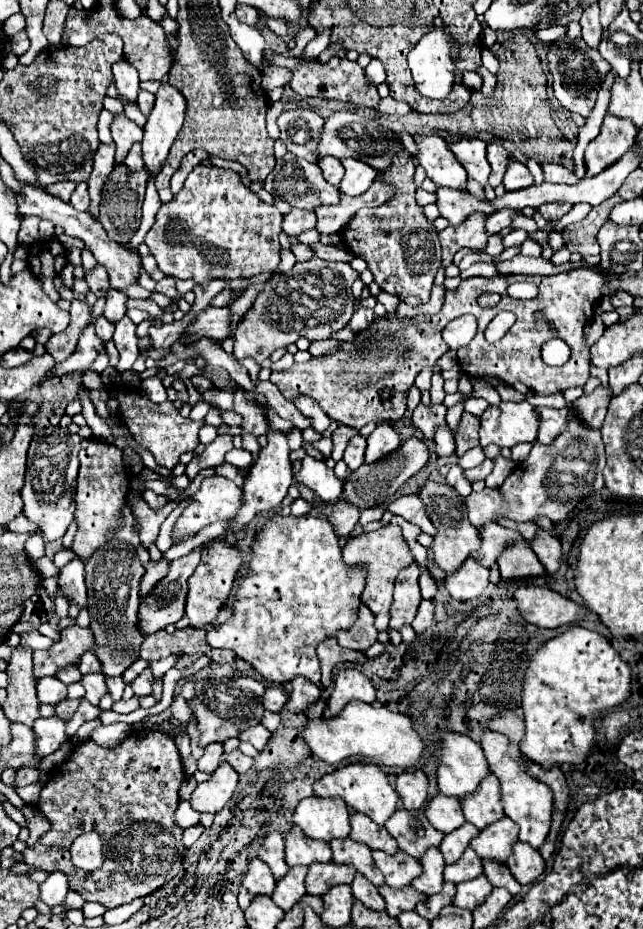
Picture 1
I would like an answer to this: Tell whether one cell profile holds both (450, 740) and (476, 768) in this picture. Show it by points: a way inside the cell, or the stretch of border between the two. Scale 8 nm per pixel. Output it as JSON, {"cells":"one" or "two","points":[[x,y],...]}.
{"cells":"one","points":[[464,755]]}

